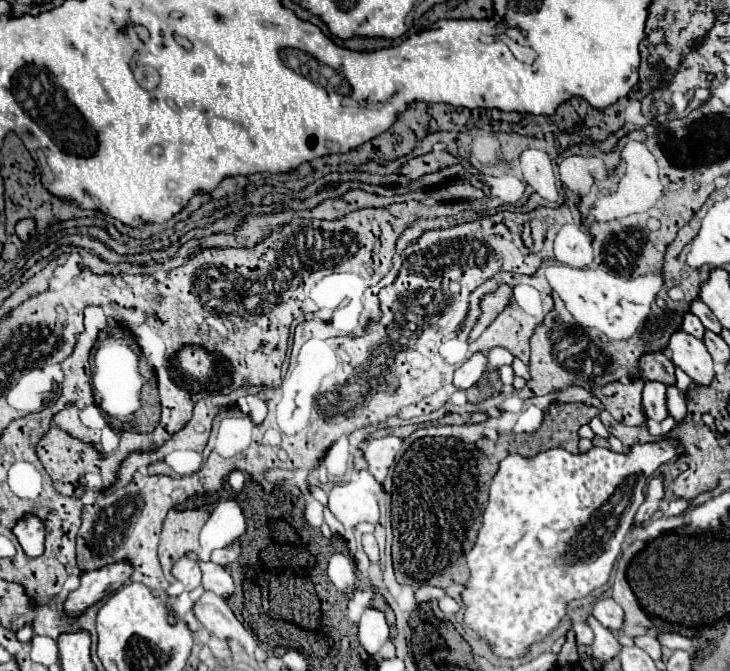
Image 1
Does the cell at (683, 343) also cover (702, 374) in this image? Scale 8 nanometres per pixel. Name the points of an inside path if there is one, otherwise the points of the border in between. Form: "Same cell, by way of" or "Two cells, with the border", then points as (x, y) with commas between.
Same cell, by way of (696, 360), (702, 373)

